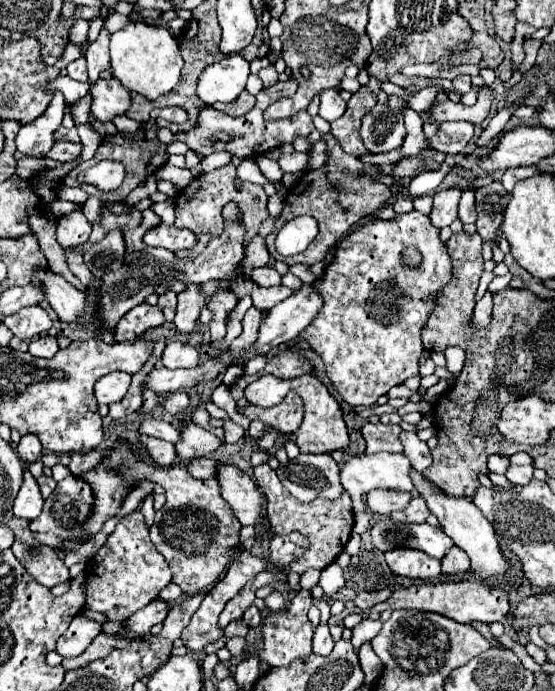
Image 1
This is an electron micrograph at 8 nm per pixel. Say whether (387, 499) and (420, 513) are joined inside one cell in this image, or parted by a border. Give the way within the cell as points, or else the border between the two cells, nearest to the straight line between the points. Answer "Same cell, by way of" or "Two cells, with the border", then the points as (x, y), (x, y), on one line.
Two cells, with the border (390, 517), (390, 515), (394, 511), (399, 511), (403, 510), (403, 508), (406, 508), (409, 505), (409, 502), (411, 501), (412, 497)

